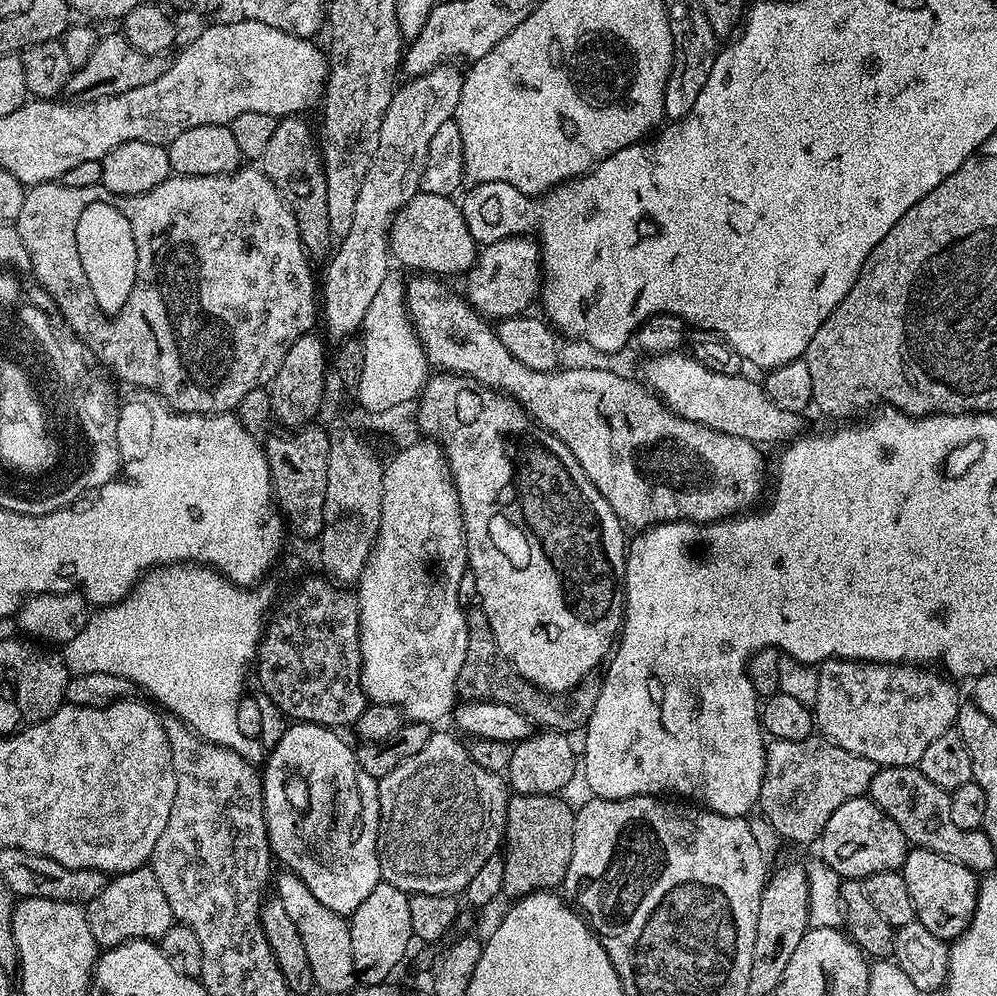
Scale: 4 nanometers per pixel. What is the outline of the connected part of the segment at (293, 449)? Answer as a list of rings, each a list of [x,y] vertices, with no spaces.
[[[316,422],[305,423],[303,428],[285,431],[285,436],[272,436],[263,441],[264,456],[268,459],[268,469],[272,479],[272,494],[280,515],[287,527],[297,532],[300,538],[319,537],[323,530],[323,502],[326,498],[327,460],[330,454],[329,429],[319,428]]]

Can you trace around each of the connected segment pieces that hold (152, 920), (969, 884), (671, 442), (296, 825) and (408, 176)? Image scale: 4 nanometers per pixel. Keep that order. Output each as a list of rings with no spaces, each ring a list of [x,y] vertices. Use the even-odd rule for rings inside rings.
[[[148,866],[113,875],[102,894],[88,901],[86,911],[90,934],[94,934],[101,949],[125,944],[127,940],[159,941],[174,923],[170,902],[166,902],[166,894],[162,894],[162,886],[158,886],[158,878]]]
[[[917,847],[909,851],[902,871],[914,902],[915,923],[926,926],[934,938],[956,941],[974,918],[980,884],[977,873],[950,858],[942,858],[942,854],[934,854],[934,850]]]
[[[416,274],[407,281],[404,289],[404,296],[408,300],[408,314],[412,318],[412,329],[416,332],[421,346],[424,348],[424,357],[428,359],[429,365],[440,372],[454,372],[458,376],[468,376],[477,383],[483,384],[486,388],[494,388],[497,392],[503,392],[505,396],[517,401],[521,408],[532,417],[533,421],[539,427],[552,432],[568,447],[570,454],[578,458],[578,466],[586,470],[586,478],[594,482],[594,486],[610,502],[614,514],[620,520],[621,524],[632,530],[643,530],[651,528],[653,524],[665,524],[668,520],[692,520],[696,524],[710,524],[714,520],[726,520],[733,514],[743,514],[749,510],[755,509],[761,503],[760,495],[764,492],[764,456],[757,445],[750,443],[749,440],[743,440],[730,434],[722,434],[710,426],[702,426],[698,422],[690,422],[682,418],[676,412],[671,412],[664,404],[663,400],[655,392],[649,390],[639,379],[631,380],[628,376],[619,376],[616,372],[607,372],[604,368],[568,368],[557,370],[555,372],[535,372],[530,370],[530,366],[522,366],[506,346],[496,337],[493,325],[485,317],[481,316],[463,295],[451,292],[447,288],[443,279],[437,278],[431,274]]]
[[[307,722],[289,723],[289,728],[280,736],[280,741],[272,748],[272,753],[267,756],[262,764],[262,779],[264,782],[264,817],[266,818],[266,826],[268,827],[268,844],[272,847],[273,857],[277,861],[280,860],[287,871],[293,872],[302,882],[306,882],[306,886],[310,886],[310,894],[314,894],[314,898],[318,898],[318,902],[322,902],[322,906],[326,906],[326,910],[334,910],[334,914],[345,918],[351,917],[354,910],[358,910],[358,906],[362,906],[362,902],[370,894],[370,890],[374,890],[374,886],[378,886],[382,882],[380,874],[380,859],[378,858],[378,822],[380,815],[378,814],[378,790],[376,789],[377,781],[372,779],[370,774],[366,774],[366,770],[362,770],[362,766],[358,766],[358,758],[354,751],[353,745],[347,744],[343,740],[339,731],[326,728],[322,724],[310,724]]]
[[[441,66],[424,76],[411,77],[404,82],[408,84],[401,83],[393,91],[390,106],[386,106],[382,130],[378,130],[378,150],[374,150],[370,170],[362,178],[350,234],[339,239],[324,272],[324,320],[333,341],[347,340],[361,331],[374,294],[378,294],[382,282],[390,275],[388,232],[392,219],[420,191],[430,138],[434,138],[442,122],[456,115],[464,81],[461,69],[456,68],[459,67]]]

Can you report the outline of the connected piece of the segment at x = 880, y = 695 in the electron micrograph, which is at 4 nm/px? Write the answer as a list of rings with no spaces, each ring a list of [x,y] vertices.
[[[825,660],[818,668],[818,698],[814,705],[814,724],[819,735],[823,739],[829,740],[831,744],[837,744],[842,750],[846,750],[850,754],[858,754],[881,768],[893,768],[894,766],[911,768],[919,765],[922,753],[926,751],[926,746],[930,746],[930,742],[934,742],[938,738],[942,738],[942,734],[953,731],[956,716],[962,707],[960,692],[955,688],[957,685],[947,675],[935,676],[932,672],[935,671],[925,670],[914,664],[870,664],[859,660]]]

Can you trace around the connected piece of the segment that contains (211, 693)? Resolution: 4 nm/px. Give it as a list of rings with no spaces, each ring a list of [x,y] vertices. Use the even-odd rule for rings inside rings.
[[[173,562],[151,572],[145,572],[136,581],[136,587],[128,595],[123,596],[116,604],[101,607],[89,615],[84,629],[78,634],[74,634],[74,638],[70,638],[68,644],[63,645],[63,662],[72,676],[77,676],[78,674],[118,674],[122,678],[134,682],[137,689],[144,691],[145,688],[157,700],[155,703],[161,709],[163,709],[162,707],[165,708],[163,710],[165,713],[175,716],[191,732],[197,732],[203,740],[208,740],[211,744],[217,744],[223,748],[234,750],[240,756],[244,757],[245,760],[259,761],[261,759],[259,744],[261,741],[244,736],[238,724],[238,706],[242,697],[236,692],[236,596],[243,594],[244,591],[245,589],[241,588],[239,584],[232,584],[221,572],[217,572],[215,568],[195,562]]]

